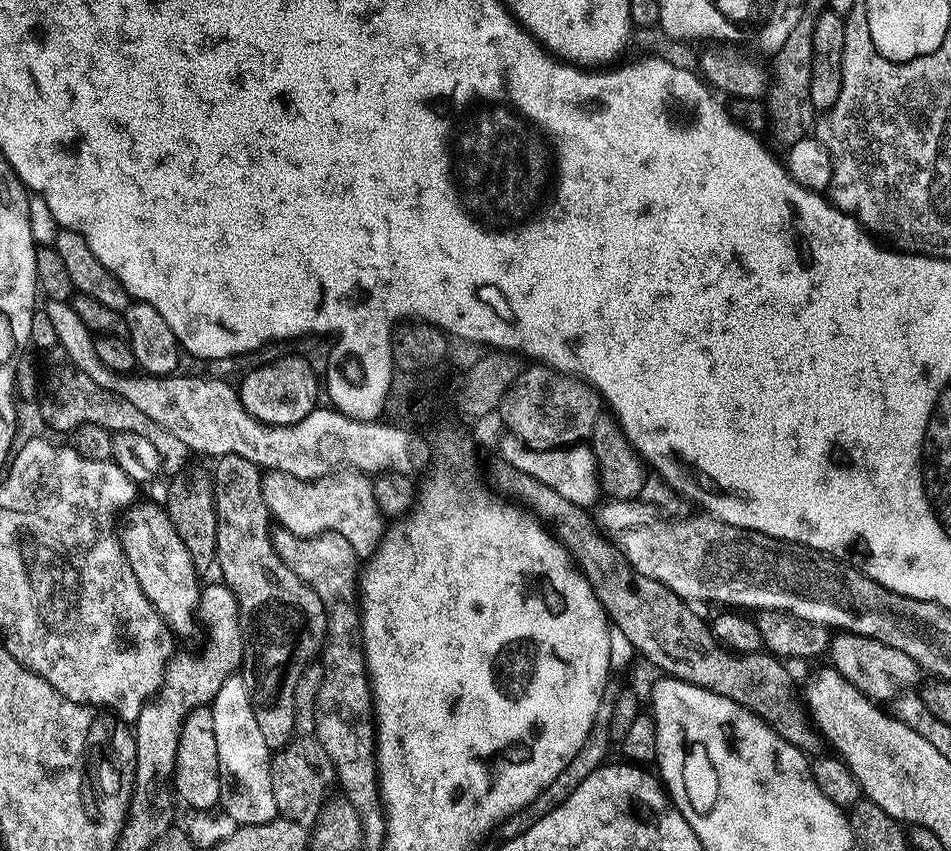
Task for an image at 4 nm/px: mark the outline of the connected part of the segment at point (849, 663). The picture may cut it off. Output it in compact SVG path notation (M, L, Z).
M845 631L837 636L837 640L835 637L830 644L831 667L842 673L869 700L884 702L880 700L894 699L893 701L895 701L897 698L903 697L909 690L915 689L912 687L916 683L918 683L917 685L921 683L920 673L922 674L922 668L910 658L909 654L903 653L902 650L894 649L894 647L886 645L880 640L856 636L852 632Z

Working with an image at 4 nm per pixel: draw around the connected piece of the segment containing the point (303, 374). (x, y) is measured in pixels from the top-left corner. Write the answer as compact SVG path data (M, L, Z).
M289 354L281 360L272 360L251 368L245 376L239 377L238 391L242 406L255 420L274 426L290 426L302 422L306 414L318 407L320 388L312 383L305 362Z

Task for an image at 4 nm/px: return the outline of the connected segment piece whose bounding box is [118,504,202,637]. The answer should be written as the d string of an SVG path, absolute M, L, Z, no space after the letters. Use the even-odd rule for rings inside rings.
M156 504L133 507L128 513L124 529L118 532L120 545L142 586L142 594L154 606L154 610L164 619L168 631L180 636L192 636L198 625L200 611L200 592L202 580L199 580L198 569L190 558L190 550L182 546L178 530L170 522L167 511ZM129 515L129 516L128 516ZM180 635L180 636L179 636Z

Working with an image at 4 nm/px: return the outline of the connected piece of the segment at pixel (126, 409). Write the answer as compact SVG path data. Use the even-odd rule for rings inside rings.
M67 370L68 372L52 372L48 376L48 381L43 381L42 391L39 393L40 416L56 432L71 434L80 427L81 424L93 424L102 426L107 432L119 433L129 432L130 434L140 434L148 438L154 444L160 455L160 463L163 471L168 474L180 472L189 463L190 449L170 430L158 426L154 418L146 418L134 402L98 386L98 382L89 380L88 375L79 370Z

